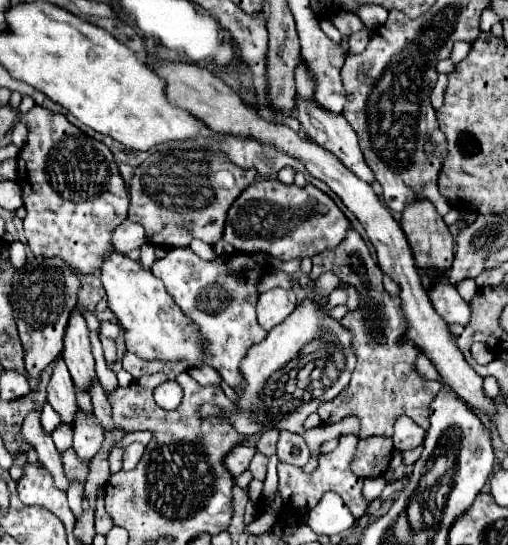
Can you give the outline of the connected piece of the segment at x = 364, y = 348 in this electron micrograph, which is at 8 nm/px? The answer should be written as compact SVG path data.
M350 227L348 235L340 241L338 247L332 247L328 251L322 251L320 255L314 255L312 261L314 261L314 267L310 273L312 279L318 279L322 273L332 271L342 281L354 285L360 291L360 307L342 319L344 327L352 329L354 333L354 353L358 357L356 371L352 373L350 385L336 399L322 403L318 407L318 415L322 423L330 425L330 423L342 421L346 415L356 415L360 417L360 439L370 435L392 437L394 421L400 415L408 415L420 427L428 429L430 425L428 405L434 399L434 395L440 391L442 383L426 381L420 377L420 383L418 383L420 387L416 387L418 379L416 379L416 373L412 371L412 363L418 353L418 347L410 341L400 343L406 329L406 323L400 311L400 297L392 297L384 291L382 271L378 263L372 259L360 233L354 227Z

